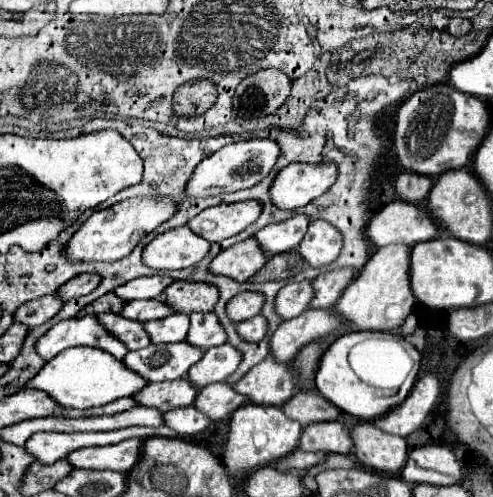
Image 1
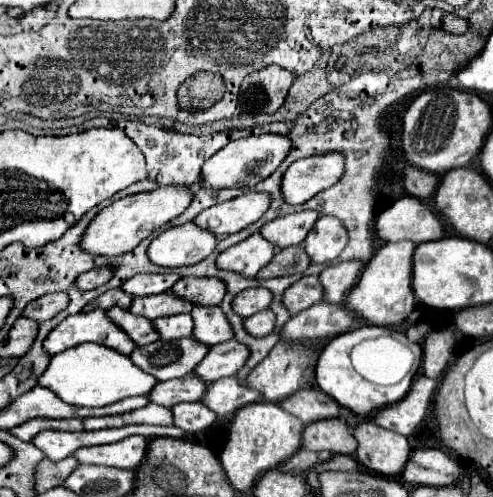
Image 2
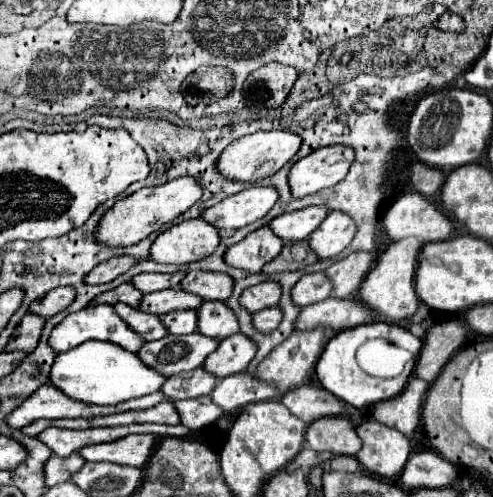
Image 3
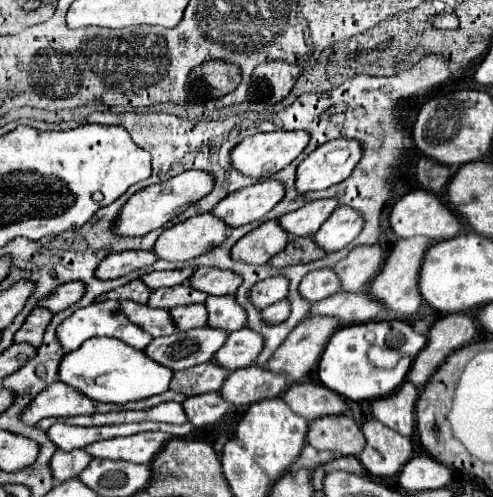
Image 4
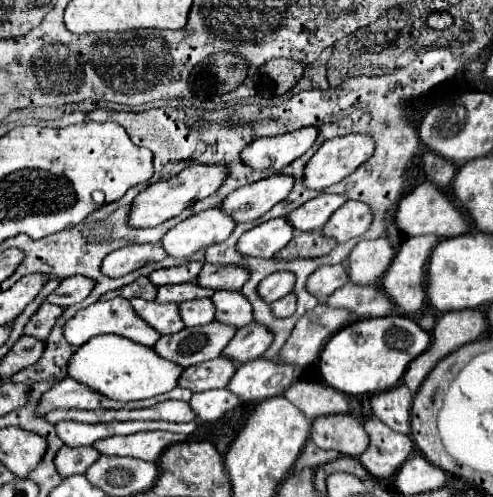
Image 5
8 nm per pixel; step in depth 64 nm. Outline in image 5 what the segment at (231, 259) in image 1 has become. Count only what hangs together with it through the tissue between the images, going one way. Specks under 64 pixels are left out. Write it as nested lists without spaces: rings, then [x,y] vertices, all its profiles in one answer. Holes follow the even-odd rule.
[[[274,218],[242,234],[242,238],[236,244],[236,250],[242,256],[272,258],[276,256],[276,252],[280,252],[280,248],[284,248],[292,240],[292,236],[294,230],[286,222],[286,218]]]

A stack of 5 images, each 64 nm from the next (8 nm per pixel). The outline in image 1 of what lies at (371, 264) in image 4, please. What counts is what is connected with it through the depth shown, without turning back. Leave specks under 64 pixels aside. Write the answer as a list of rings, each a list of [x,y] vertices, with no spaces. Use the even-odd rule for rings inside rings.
[[[342,268],[342,270],[334,270],[334,272],[322,272],[318,278],[312,280],[314,298],[308,304],[308,308],[314,308],[314,310],[318,310],[318,308],[322,308],[322,310],[334,308],[334,304],[338,302],[338,298],[346,290],[346,286],[352,282],[352,278],[354,278],[352,268]]]

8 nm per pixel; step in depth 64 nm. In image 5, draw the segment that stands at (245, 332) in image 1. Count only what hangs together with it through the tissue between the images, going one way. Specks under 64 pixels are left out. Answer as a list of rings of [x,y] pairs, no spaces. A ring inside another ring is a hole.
[[[290,292],[288,296],[272,302],[270,308],[272,308],[272,314],[276,318],[288,318],[288,316],[292,316],[294,310],[296,310],[296,296],[294,296],[294,292]]]

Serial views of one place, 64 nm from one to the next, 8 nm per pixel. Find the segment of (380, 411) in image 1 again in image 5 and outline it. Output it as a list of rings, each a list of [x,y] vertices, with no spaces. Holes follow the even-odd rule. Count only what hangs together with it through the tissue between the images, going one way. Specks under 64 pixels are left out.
[[[404,316],[368,318],[344,326],[332,336],[320,356],[320,374],[328,386],[350,396],[392,390],[400,384],[408,364],[430,344],[430,334]]]

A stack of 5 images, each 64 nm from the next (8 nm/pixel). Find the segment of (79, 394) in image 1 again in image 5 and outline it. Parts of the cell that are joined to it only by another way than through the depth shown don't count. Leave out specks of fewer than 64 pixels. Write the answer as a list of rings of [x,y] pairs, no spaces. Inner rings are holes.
[[[100,334],[88,340],[74,352],[72,360],[68,360],[68,378],[74,378],[94,392],[120,402],[144,400],[164,394],[176,386],[180,372],[182,368],[178,364],[160,358],[152,348],[116,334]]]

